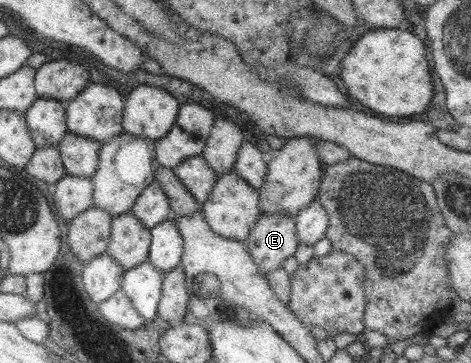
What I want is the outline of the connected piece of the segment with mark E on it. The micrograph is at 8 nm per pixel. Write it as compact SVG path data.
M286 213L264 214L258 217L255 225L251 229L250 235L246 239L248 253L258 265L258 271L268 277L270 271L282 266L288 257L296 253L298 249L298 237L296 237L296 219Z

